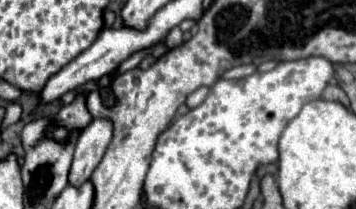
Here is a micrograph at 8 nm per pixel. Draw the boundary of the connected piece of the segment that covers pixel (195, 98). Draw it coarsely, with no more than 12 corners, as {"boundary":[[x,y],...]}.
{"boundary":[[198,88],[186,98],[190,110],[204,102],[208,88]]}

